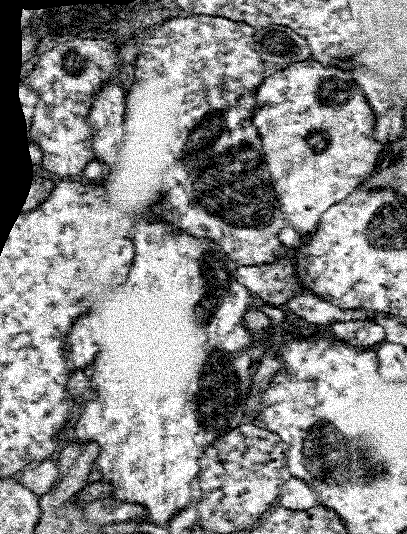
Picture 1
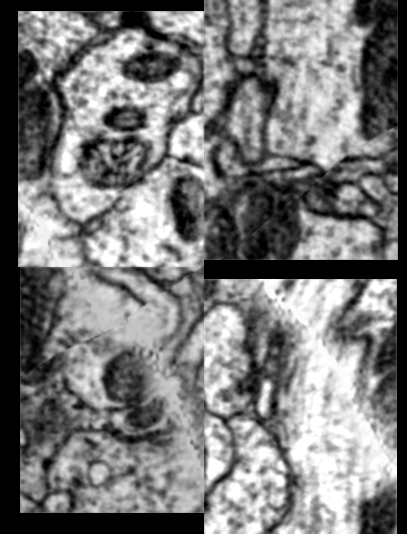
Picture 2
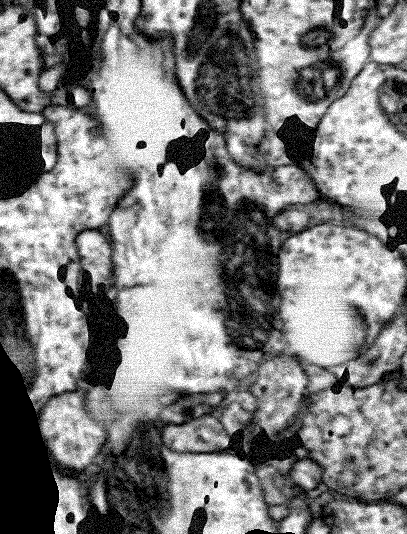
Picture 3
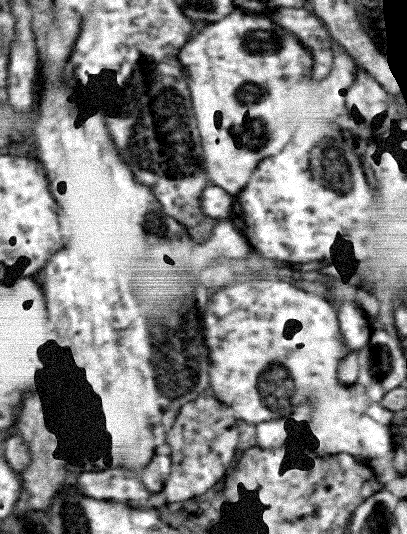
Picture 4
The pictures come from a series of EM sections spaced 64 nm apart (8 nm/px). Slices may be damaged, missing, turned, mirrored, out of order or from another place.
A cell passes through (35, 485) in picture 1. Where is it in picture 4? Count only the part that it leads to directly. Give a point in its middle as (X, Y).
(17, 454)

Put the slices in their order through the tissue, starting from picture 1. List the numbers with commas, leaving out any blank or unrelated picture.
1, 4, 3, 2

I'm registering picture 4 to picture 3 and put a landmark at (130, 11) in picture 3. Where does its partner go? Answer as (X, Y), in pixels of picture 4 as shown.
(69, 56)

